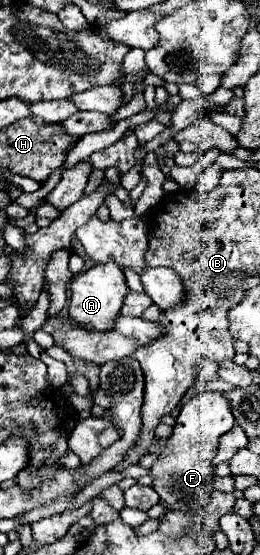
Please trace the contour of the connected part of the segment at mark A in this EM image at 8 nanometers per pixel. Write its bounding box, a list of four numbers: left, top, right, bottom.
[69,264,129,332]

